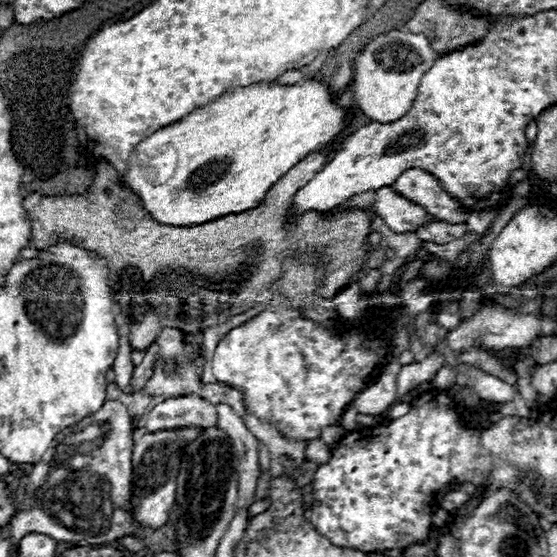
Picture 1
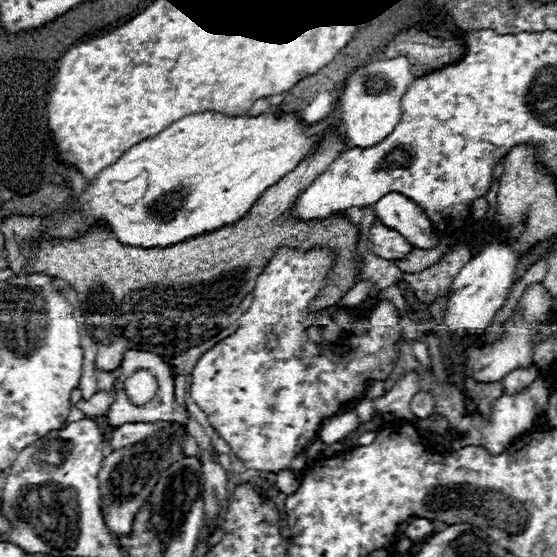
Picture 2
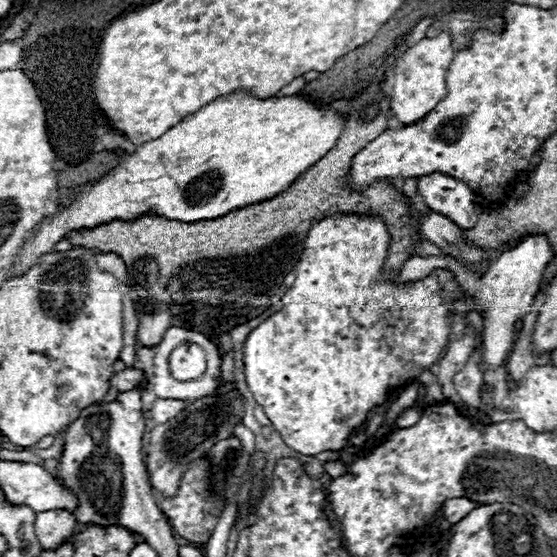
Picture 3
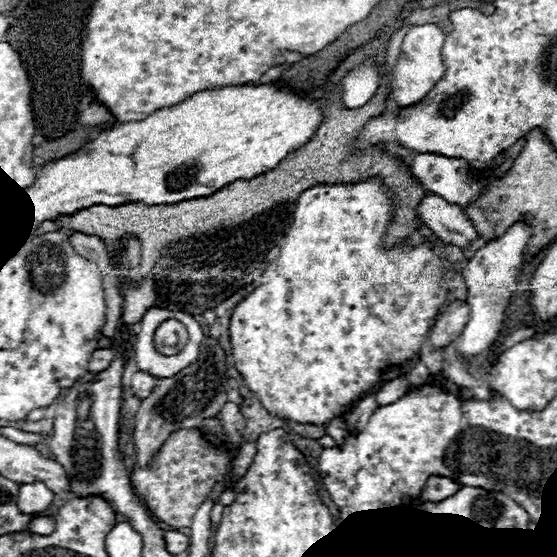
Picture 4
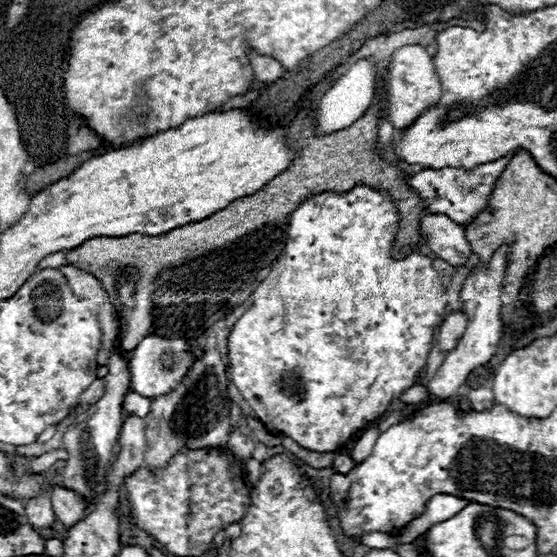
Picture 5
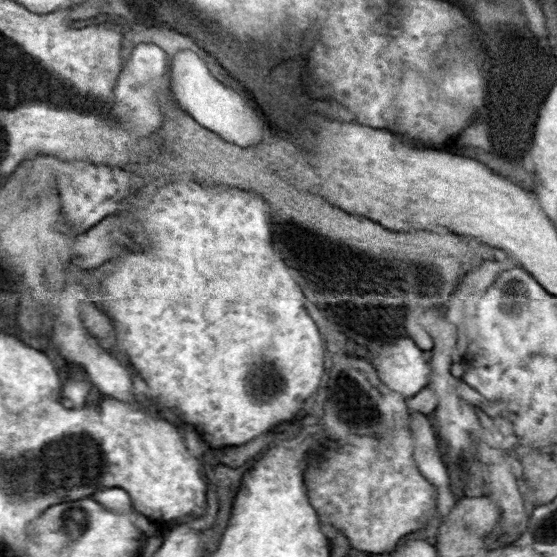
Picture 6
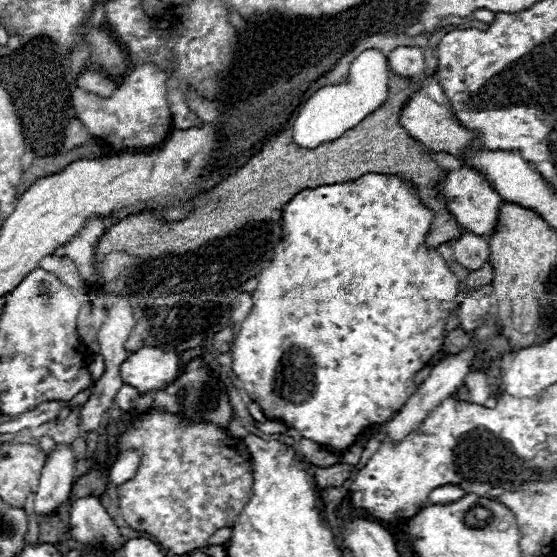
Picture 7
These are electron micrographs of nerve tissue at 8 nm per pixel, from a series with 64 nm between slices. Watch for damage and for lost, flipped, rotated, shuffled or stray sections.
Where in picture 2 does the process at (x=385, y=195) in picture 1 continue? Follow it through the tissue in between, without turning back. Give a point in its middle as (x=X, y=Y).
(x=389, y=244)

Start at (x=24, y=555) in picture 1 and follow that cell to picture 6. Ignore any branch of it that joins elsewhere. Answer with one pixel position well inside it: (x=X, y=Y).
(x=503, y=487)

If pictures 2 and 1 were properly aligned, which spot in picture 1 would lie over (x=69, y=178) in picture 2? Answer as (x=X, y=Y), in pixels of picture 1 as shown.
(x=93, y=158)

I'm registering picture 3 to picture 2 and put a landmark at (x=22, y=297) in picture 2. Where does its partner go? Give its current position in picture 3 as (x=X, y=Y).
(x=71, y=268)

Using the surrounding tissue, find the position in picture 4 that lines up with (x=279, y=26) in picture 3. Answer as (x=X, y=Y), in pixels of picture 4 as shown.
(x=270, y=8)

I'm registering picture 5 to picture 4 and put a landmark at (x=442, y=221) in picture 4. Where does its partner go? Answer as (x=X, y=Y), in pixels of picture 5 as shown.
(x=433, y=235)

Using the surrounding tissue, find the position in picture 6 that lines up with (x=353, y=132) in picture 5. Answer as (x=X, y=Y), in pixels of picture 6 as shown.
(x=202, y=133)

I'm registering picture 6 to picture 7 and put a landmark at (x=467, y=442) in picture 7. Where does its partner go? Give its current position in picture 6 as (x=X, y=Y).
(x=89, y=442)

